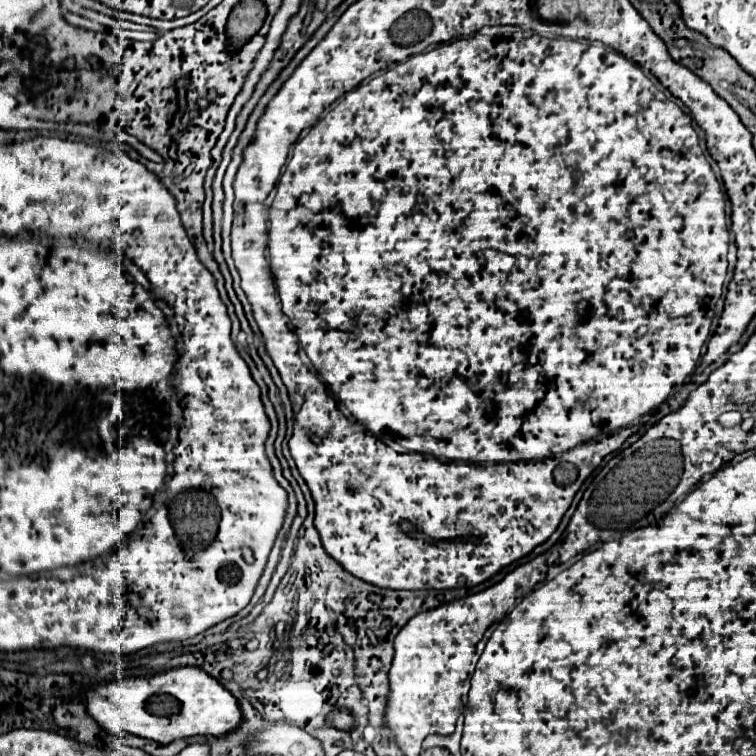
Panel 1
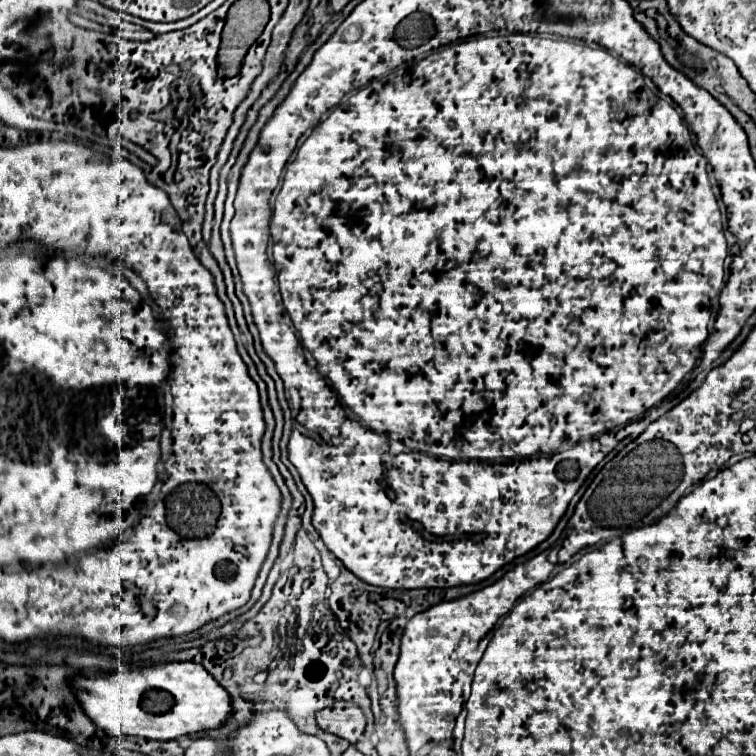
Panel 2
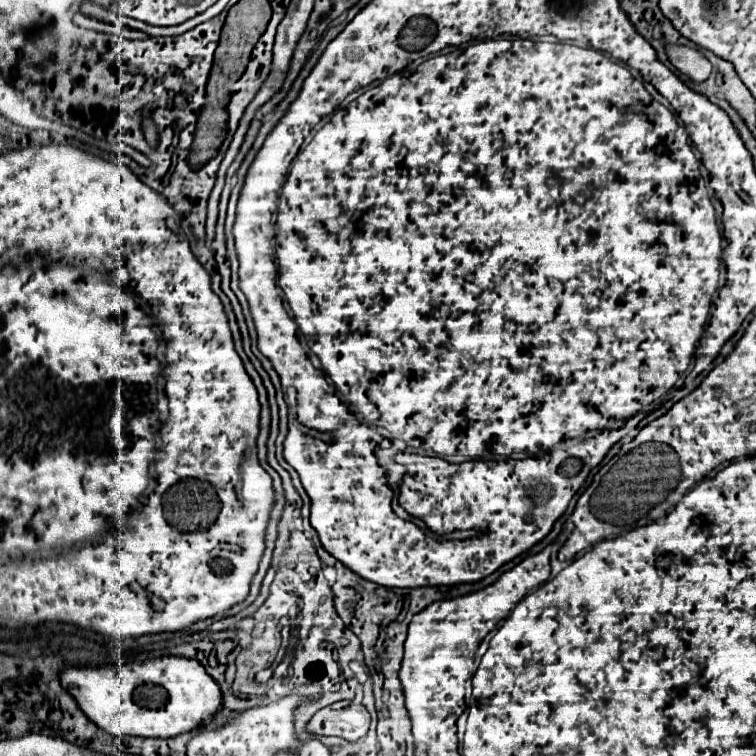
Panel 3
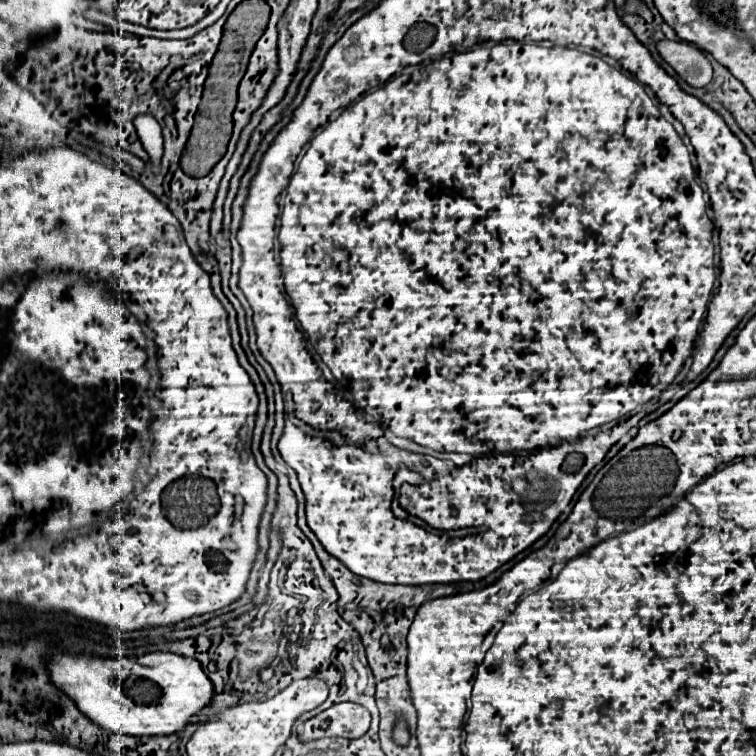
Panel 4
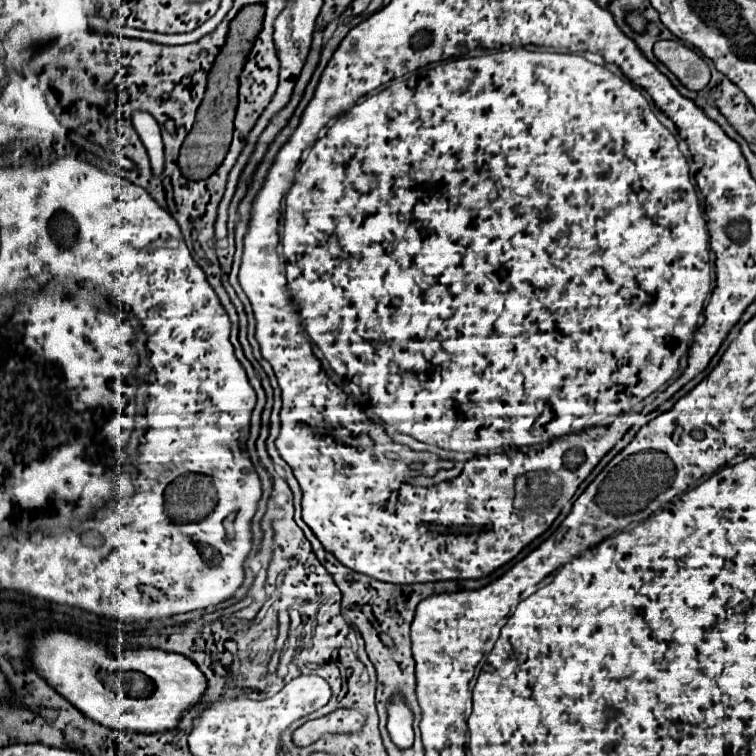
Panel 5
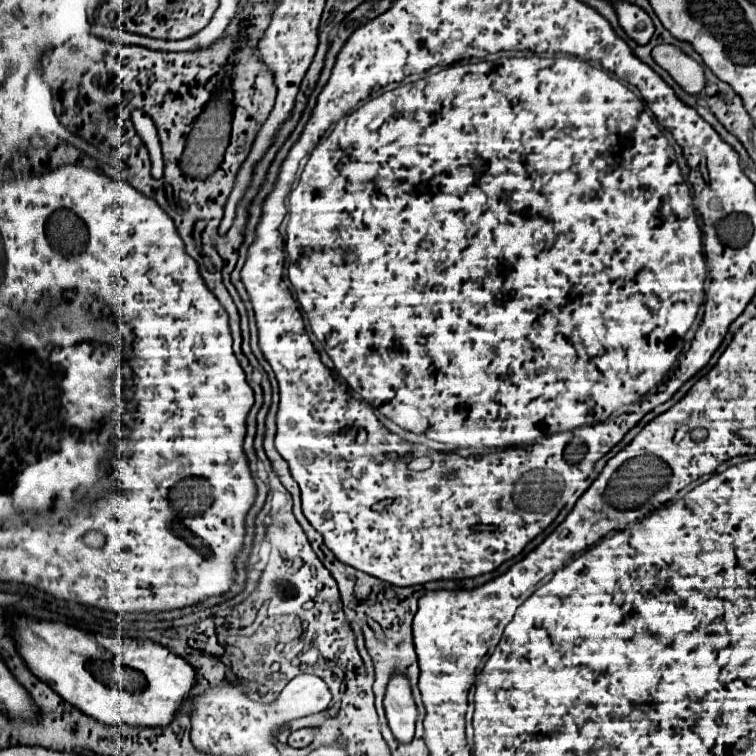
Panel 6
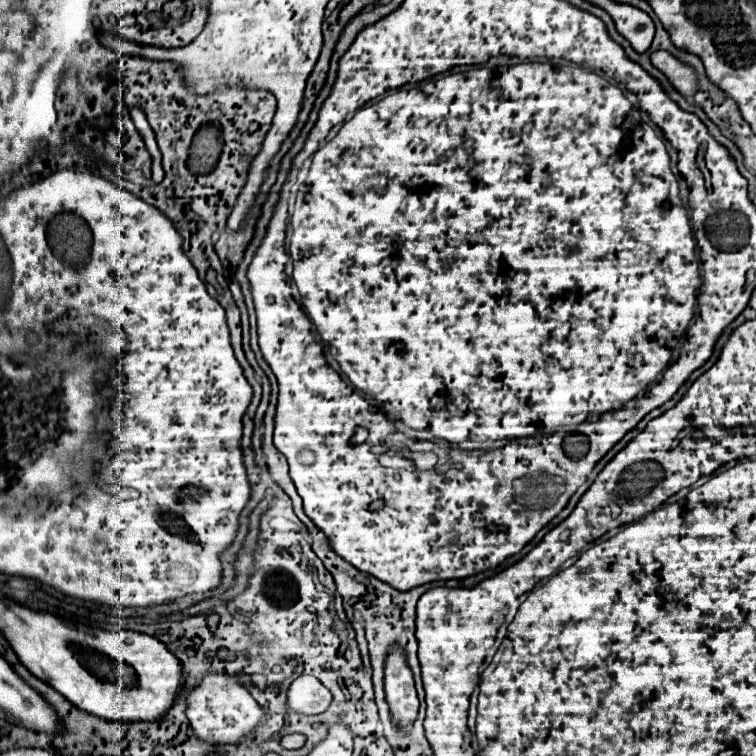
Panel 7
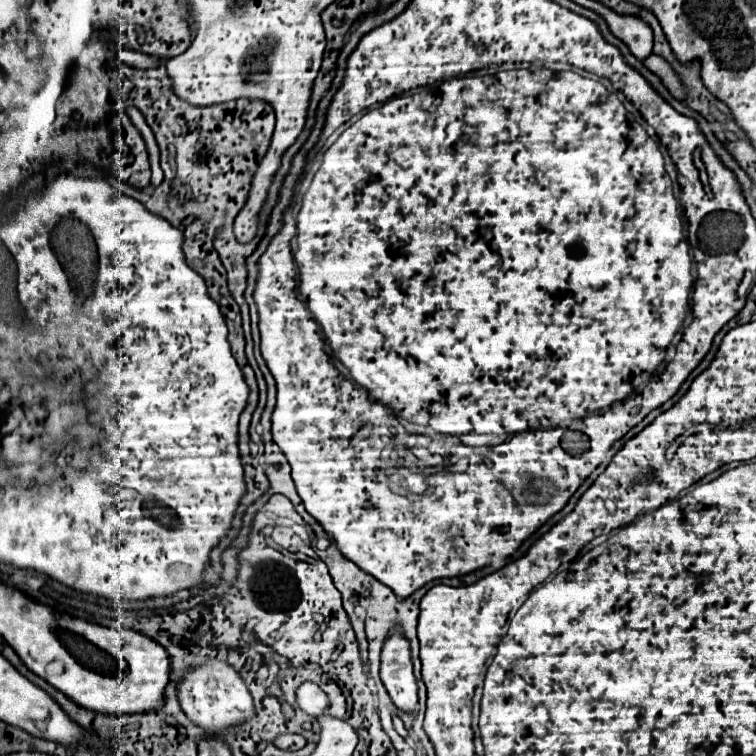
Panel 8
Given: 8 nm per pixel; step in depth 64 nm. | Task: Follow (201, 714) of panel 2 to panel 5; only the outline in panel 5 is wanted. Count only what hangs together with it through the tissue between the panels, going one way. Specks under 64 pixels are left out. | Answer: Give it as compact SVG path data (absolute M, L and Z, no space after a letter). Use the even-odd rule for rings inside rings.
M52 632L40 634L34 638L32 650L32 664L36 664L38 672L60 692L66 700L70 700L84 716L104 724L106 728L126 730L126 732L166 732L174 730L186 710L198 704L206 692L206 676L200 668L186 656L164 652L164 650L126 650L118 656L106 652L104 646L66 634L66 632Z

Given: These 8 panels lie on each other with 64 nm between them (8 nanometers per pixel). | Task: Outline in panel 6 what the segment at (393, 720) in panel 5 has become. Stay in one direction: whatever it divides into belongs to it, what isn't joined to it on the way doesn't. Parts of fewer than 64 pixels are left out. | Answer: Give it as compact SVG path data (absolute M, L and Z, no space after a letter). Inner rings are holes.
M394 676L386 688L384 698L388 726L394 738L402 744L410 744L414 738L414 722L416 722L416 704L412 700L410 684L402 676Z

